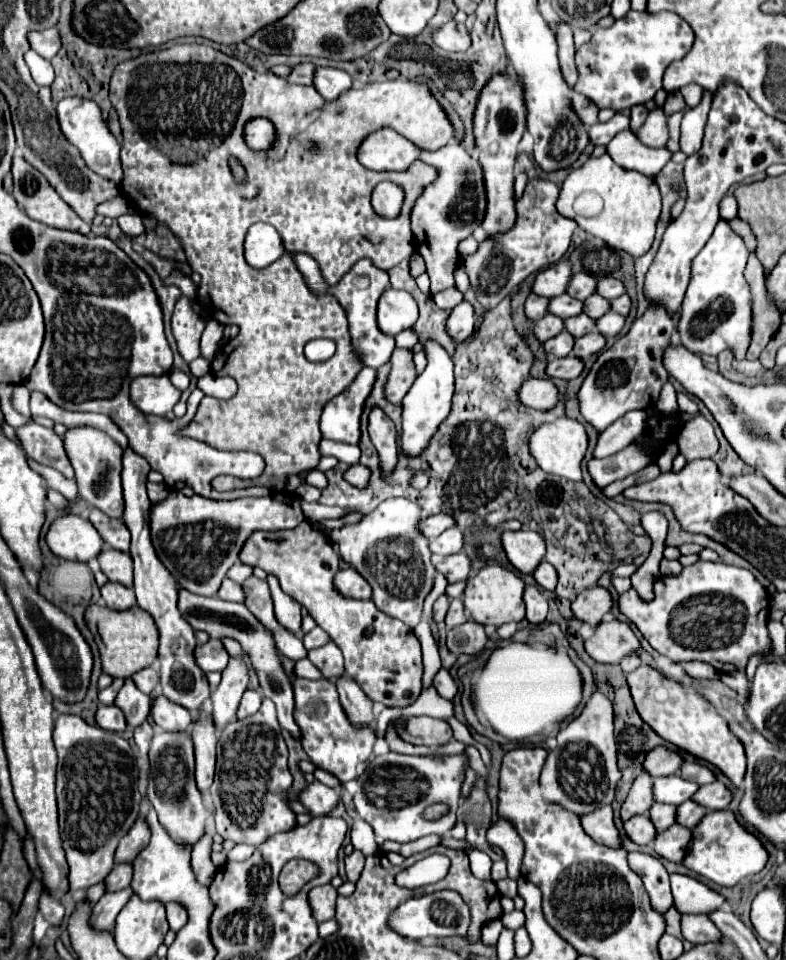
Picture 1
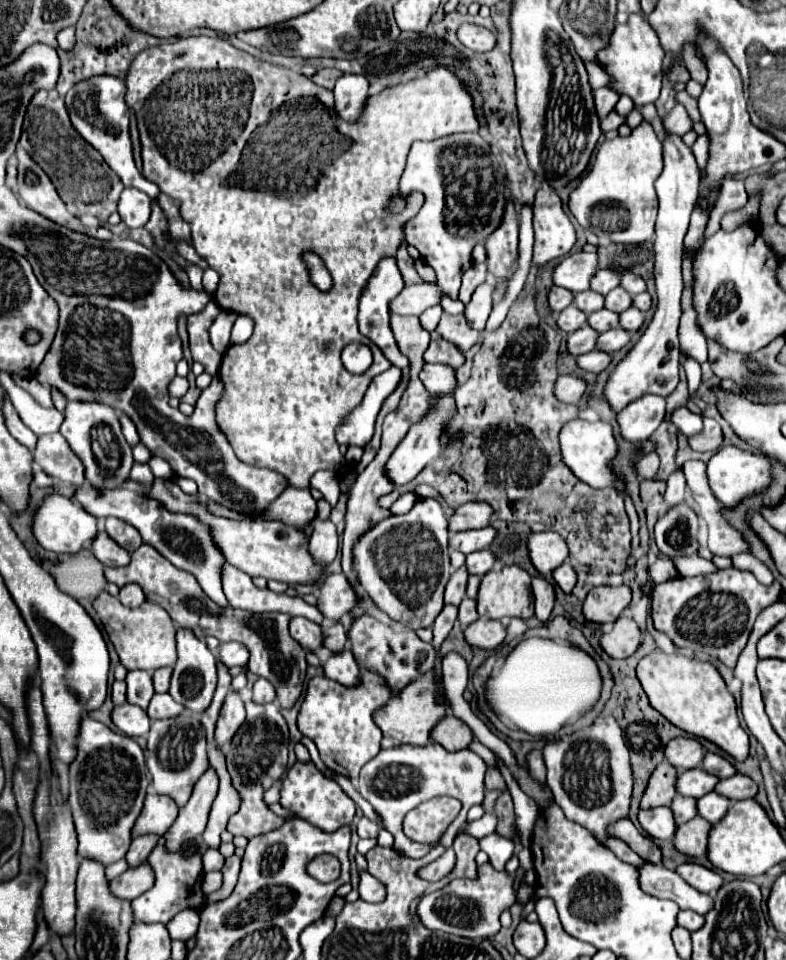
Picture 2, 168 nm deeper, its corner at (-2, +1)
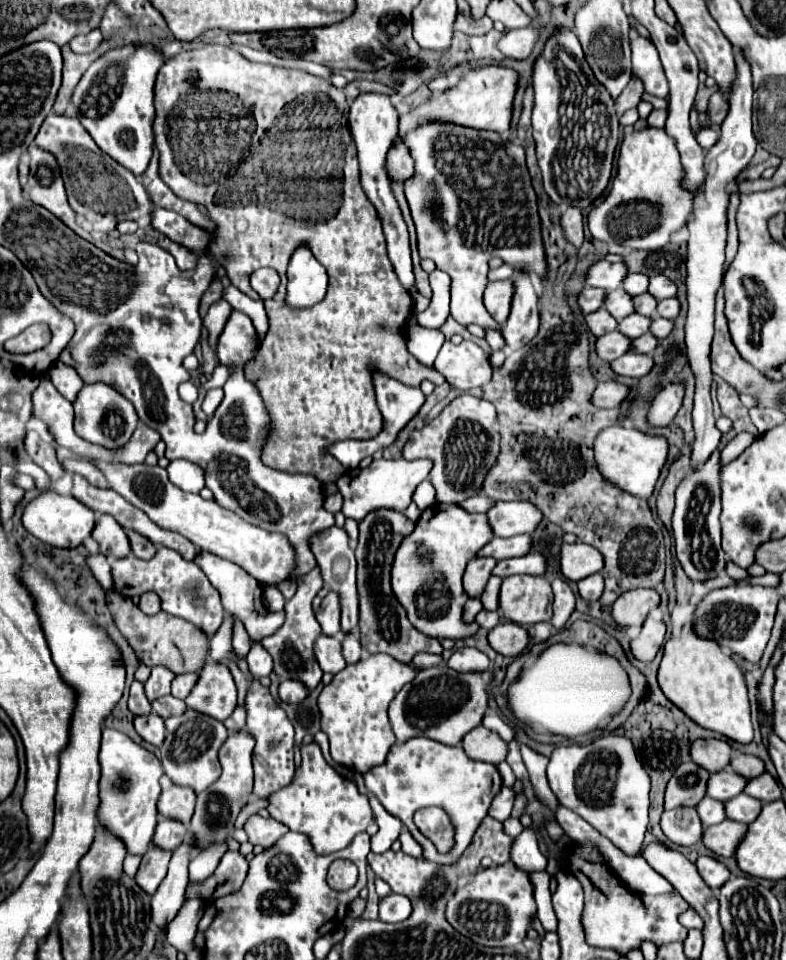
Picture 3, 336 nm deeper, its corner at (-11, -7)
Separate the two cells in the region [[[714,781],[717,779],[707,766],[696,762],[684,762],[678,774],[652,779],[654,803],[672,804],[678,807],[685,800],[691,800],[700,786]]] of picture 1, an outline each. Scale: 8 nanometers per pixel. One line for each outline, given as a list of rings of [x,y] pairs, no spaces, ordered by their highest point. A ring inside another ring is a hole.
[[[684,762],[684,764],[681,764],[678,774],[683,780],[695,782],[699,786],[717,781],[714,773],[707,766],[702,766],[696,762]]]
[[[679,774],[652,779],[652,795],[654,803],[672,804],[679,806],[685,800],[691,800],[699,784],[680,778]]]

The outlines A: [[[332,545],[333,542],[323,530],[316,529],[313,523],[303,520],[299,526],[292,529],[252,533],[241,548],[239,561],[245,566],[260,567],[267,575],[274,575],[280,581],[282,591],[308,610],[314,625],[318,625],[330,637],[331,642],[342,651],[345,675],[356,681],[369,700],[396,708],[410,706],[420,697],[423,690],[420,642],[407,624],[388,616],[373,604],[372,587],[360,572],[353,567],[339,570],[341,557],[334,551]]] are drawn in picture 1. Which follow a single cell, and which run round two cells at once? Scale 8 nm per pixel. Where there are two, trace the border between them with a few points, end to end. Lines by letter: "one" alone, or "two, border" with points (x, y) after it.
A: two, border (339, 570), (333, 578), (333, 585), (341, 593), (351, 597), (370, 599)

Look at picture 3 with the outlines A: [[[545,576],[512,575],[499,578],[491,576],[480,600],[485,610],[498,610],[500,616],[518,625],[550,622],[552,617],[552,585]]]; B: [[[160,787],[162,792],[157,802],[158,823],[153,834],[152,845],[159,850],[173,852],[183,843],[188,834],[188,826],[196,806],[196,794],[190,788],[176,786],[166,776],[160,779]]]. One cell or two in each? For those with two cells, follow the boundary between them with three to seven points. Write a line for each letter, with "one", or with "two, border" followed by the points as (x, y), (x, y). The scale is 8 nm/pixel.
A: two, border (502, 578), (497, 597), (498, 609)
B: two, border (158, 816), (173, 818), (187, 826)

